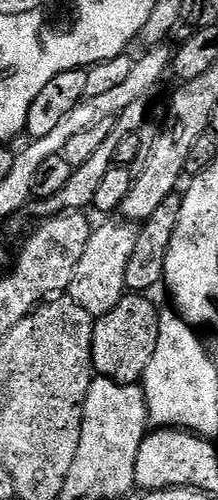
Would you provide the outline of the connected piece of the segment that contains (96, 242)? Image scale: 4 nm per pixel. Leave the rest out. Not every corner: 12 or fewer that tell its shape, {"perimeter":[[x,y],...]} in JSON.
{"perimeter":[[97,224],[67,296],[94,319],[126,296],[138,232]]}

